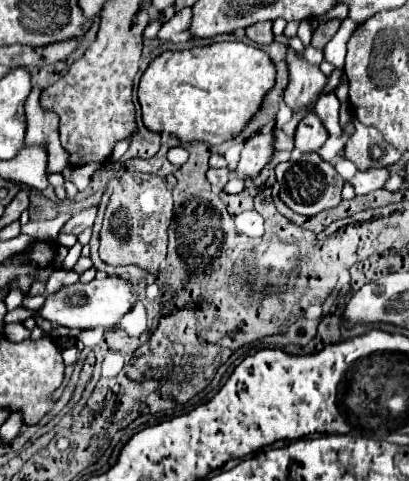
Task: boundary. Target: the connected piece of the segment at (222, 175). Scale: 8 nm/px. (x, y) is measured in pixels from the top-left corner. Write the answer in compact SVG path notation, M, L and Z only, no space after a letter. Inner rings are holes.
M208 169L206 171L206 179L212 187L216 187L218 191L224 189L224 185L228 183L228 177L230 177L230 169Z

